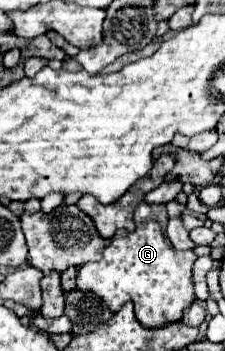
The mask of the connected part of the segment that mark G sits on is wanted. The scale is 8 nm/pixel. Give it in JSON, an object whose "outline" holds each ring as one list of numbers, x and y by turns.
{"outline":[[140,203,134,211,136,229,132,233,118,231,98,263,86,263,78,269,78,289,94,291,110,311,118,311,126,301,134,303,136,319,148,327,162,327,182,319,184,309,194,301,192,265,196,255,192,251,178,251,166,243,166,207]]}

